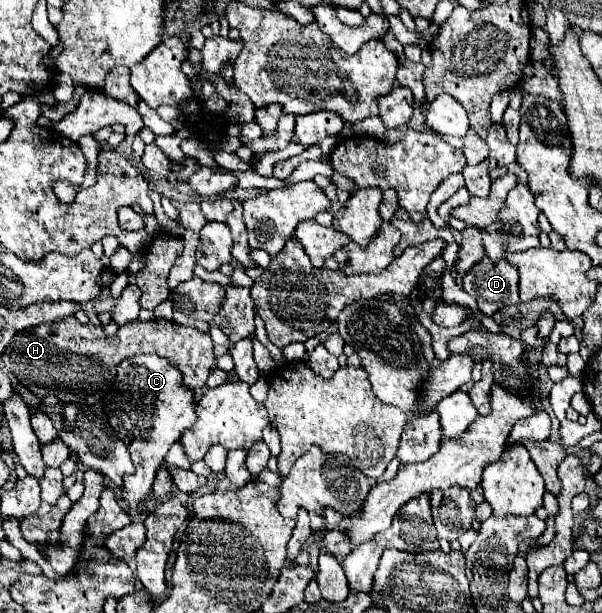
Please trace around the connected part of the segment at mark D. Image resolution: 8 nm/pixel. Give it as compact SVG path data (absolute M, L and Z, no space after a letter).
M487 256L463 276L463 290L477 300L479 310L487 316L505 306L519 304L517 284L519 274L515 266L507 260L491 262Z

